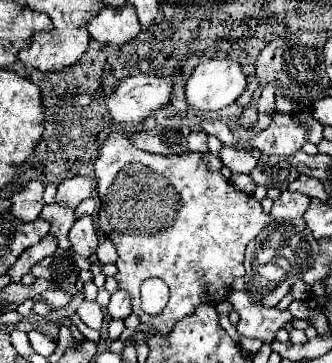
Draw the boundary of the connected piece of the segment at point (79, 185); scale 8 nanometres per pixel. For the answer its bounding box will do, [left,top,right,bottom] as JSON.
[55,177,93,207]

